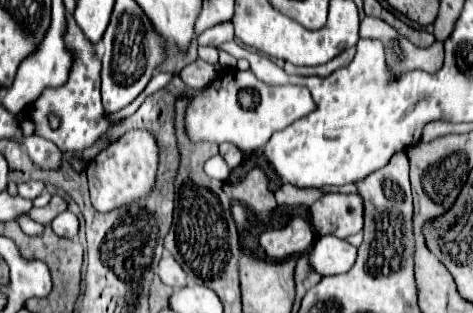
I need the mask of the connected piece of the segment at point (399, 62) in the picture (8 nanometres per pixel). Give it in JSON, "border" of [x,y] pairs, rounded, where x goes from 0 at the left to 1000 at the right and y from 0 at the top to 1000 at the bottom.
{"border":[[[774,51],[765,64],[765,121],[795,121],[812,141],[816,204],[829,249],[858,236],[858,224],[922,230],[939,192],[934,134],[918,134],[909,153],[884,153],[803,58]]]}

